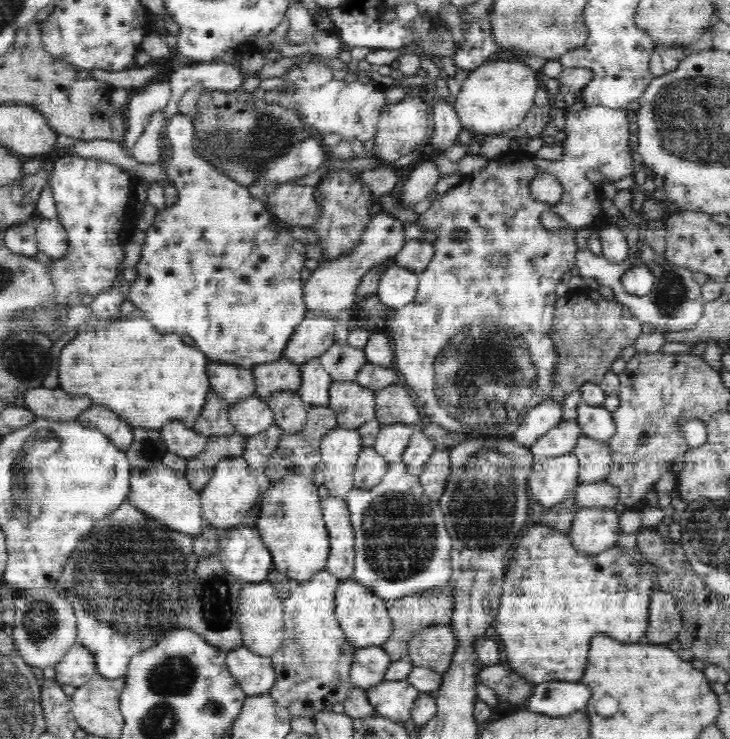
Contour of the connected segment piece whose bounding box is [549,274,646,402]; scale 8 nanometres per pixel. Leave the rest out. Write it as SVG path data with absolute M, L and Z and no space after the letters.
M579 274L570 276L566 286L557 296L554 340L557 346L557 383L554 384L550 399L563 401L572 391L579 391L585 383L599 385L604 376L611 372L612 363L622 352L646 330L632 312L616 300L609 301L602 292L588 289L586 278Z

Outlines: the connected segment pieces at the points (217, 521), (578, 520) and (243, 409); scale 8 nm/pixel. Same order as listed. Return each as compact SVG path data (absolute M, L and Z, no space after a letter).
M242 457L226 459L217 465L213 478L200 492L202 518L205 525L217 529L230 529L241 526L246 512L260 499L260 480L254 469Z
M614 507L580 509L574 515L568 532L578 552L596 556L616 546L620 534L620 515Z
M256 395L229 406L229 419L235 432L251 437L275 424L274 413L266 401Z

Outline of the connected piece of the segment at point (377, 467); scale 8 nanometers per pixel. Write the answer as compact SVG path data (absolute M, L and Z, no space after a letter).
M364 447L358 456L353 476L356 488L376 486L387 471L388 462L372 447Z

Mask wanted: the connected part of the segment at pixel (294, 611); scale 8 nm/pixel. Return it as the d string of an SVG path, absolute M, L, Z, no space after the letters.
M326 569L318 571L306 583L299 583L291 590L290 596L283 600L285 638L282 646L271 655L276 682L270 692L272 698L289 710L290 716L309 716L322 711L332 711L334 704L344 703L350 691L355 688L349 672L356 658L357 648L350 644L335 612L337 586L341 581Z

